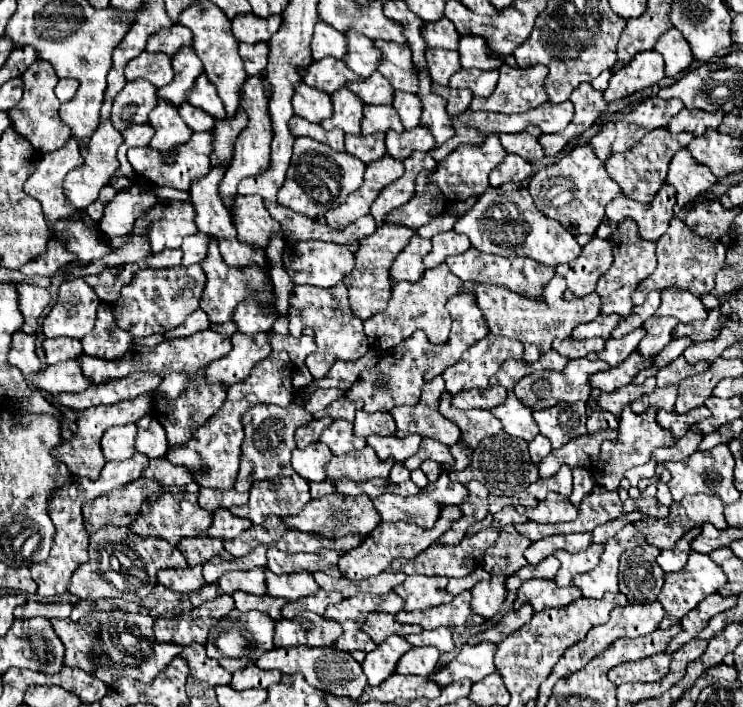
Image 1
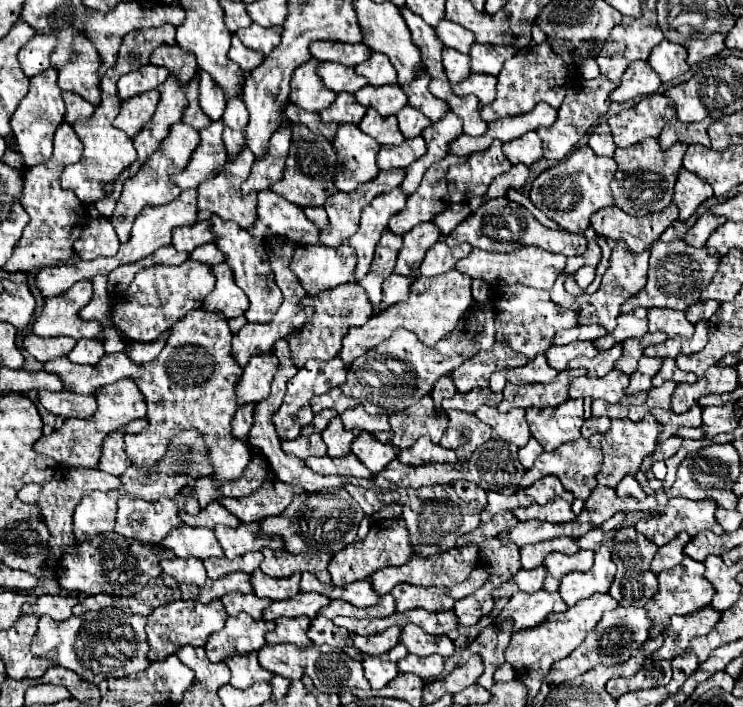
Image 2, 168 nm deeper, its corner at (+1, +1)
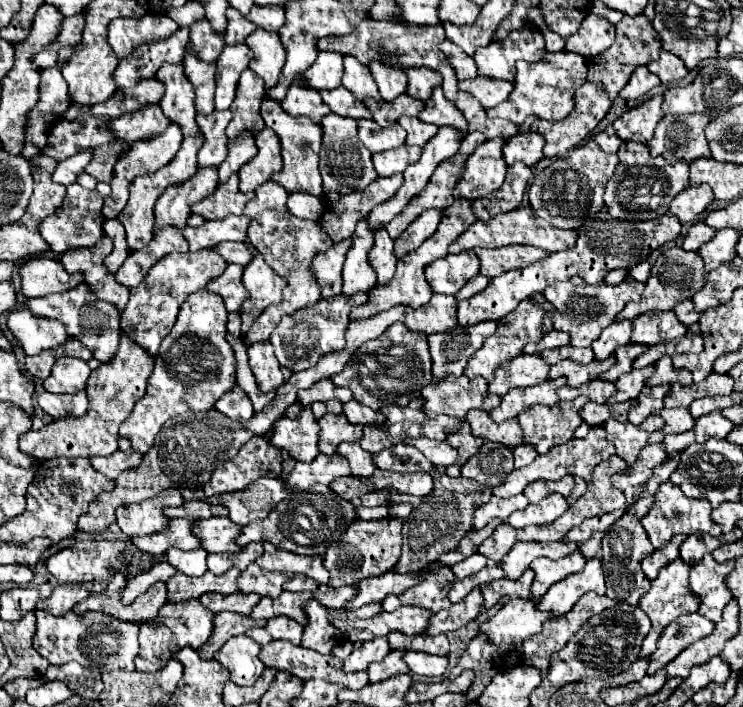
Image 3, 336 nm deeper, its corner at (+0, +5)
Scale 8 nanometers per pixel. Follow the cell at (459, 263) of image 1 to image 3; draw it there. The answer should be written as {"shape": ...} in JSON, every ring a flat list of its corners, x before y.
{"shape":[[507,246,495,250,475,248,475,254,481,260,481,274,487,278,497,278,509,270,523,268,547,256,545,252,539,252,539,248,531,246]]}

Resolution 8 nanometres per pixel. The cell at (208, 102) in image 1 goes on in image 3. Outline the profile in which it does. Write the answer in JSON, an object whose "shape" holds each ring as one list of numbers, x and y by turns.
{"shape":[[245,44,225,46,219,60,217,60,217,74,215,74,215,108,227,110,235,98,235,88,239,82,241,72,247,68,251,60,251,50]]}

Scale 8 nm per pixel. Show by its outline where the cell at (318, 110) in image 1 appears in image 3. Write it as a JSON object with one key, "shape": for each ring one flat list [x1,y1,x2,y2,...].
{"shape":[[319,52,315,64,303,72,305,82,315,90,331,90,341,86,343,76,343,56,337,52]]}

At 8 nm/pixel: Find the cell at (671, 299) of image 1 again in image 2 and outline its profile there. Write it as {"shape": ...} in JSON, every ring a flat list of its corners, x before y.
{"shape":[[652,308,648,310,648,330,656,332,662,330,668,338,674,336,692,336,694,324,686,318,684,310,670,310,670,308]]}

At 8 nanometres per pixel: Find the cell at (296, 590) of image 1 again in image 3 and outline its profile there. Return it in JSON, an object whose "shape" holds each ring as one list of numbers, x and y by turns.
{"shape":[[257,564,247,566,237,578,239,592,255,592,259,596,279,596,283,592,283,582,287,582,291,574,283,572,267,572]]}

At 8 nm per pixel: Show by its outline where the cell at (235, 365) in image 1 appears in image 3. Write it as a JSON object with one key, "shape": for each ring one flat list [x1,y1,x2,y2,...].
{"shape":[[261,212,257,218,251,220,249,230,247,230,249,242,255,246,255,250,261,252,261,256,265,258,265,262,287,280,287,288,283,290,285,298,279,304,271,304,269,308,265,308,265,312,253,322,249,336,245,338,245,344,253,344,253,342,261,342,261,340,269,340,269,334,275,330,275,326,279,324,281,316,285,314,293,314,303,306,315,304,317,300,321,300,321,292,319,292,319,284,315,280,315,276,311,274,311,260,317,252,331,248,333,240,327,236,325,228,321,228,319,222,313,220,301,220,289,212,279,214,279,212]]}

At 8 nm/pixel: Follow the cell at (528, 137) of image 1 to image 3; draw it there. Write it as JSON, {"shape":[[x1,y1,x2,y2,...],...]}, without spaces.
{"shape":[[535,132,517,134,517,136,509,138,507,144,503,146,503,158,505,158,507,166,513,166,515,162,533,166,543,158,543,146,545,146,543,136,539,136]]}

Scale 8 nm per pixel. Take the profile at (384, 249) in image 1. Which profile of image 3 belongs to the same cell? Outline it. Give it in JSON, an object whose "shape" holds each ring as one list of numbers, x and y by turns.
{"shape":[[385,228,375,232,375,242,367,254,367,262,377,272,377,284,387,284,393,278,397,258,393,252,393,240,387,236]]}

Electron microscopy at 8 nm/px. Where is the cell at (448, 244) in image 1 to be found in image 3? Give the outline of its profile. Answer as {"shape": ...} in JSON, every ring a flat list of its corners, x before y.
{"shape":[[475,252,447,254,427,266,425,278,433,292,457,294,473,276,479,274,479,258]]}

